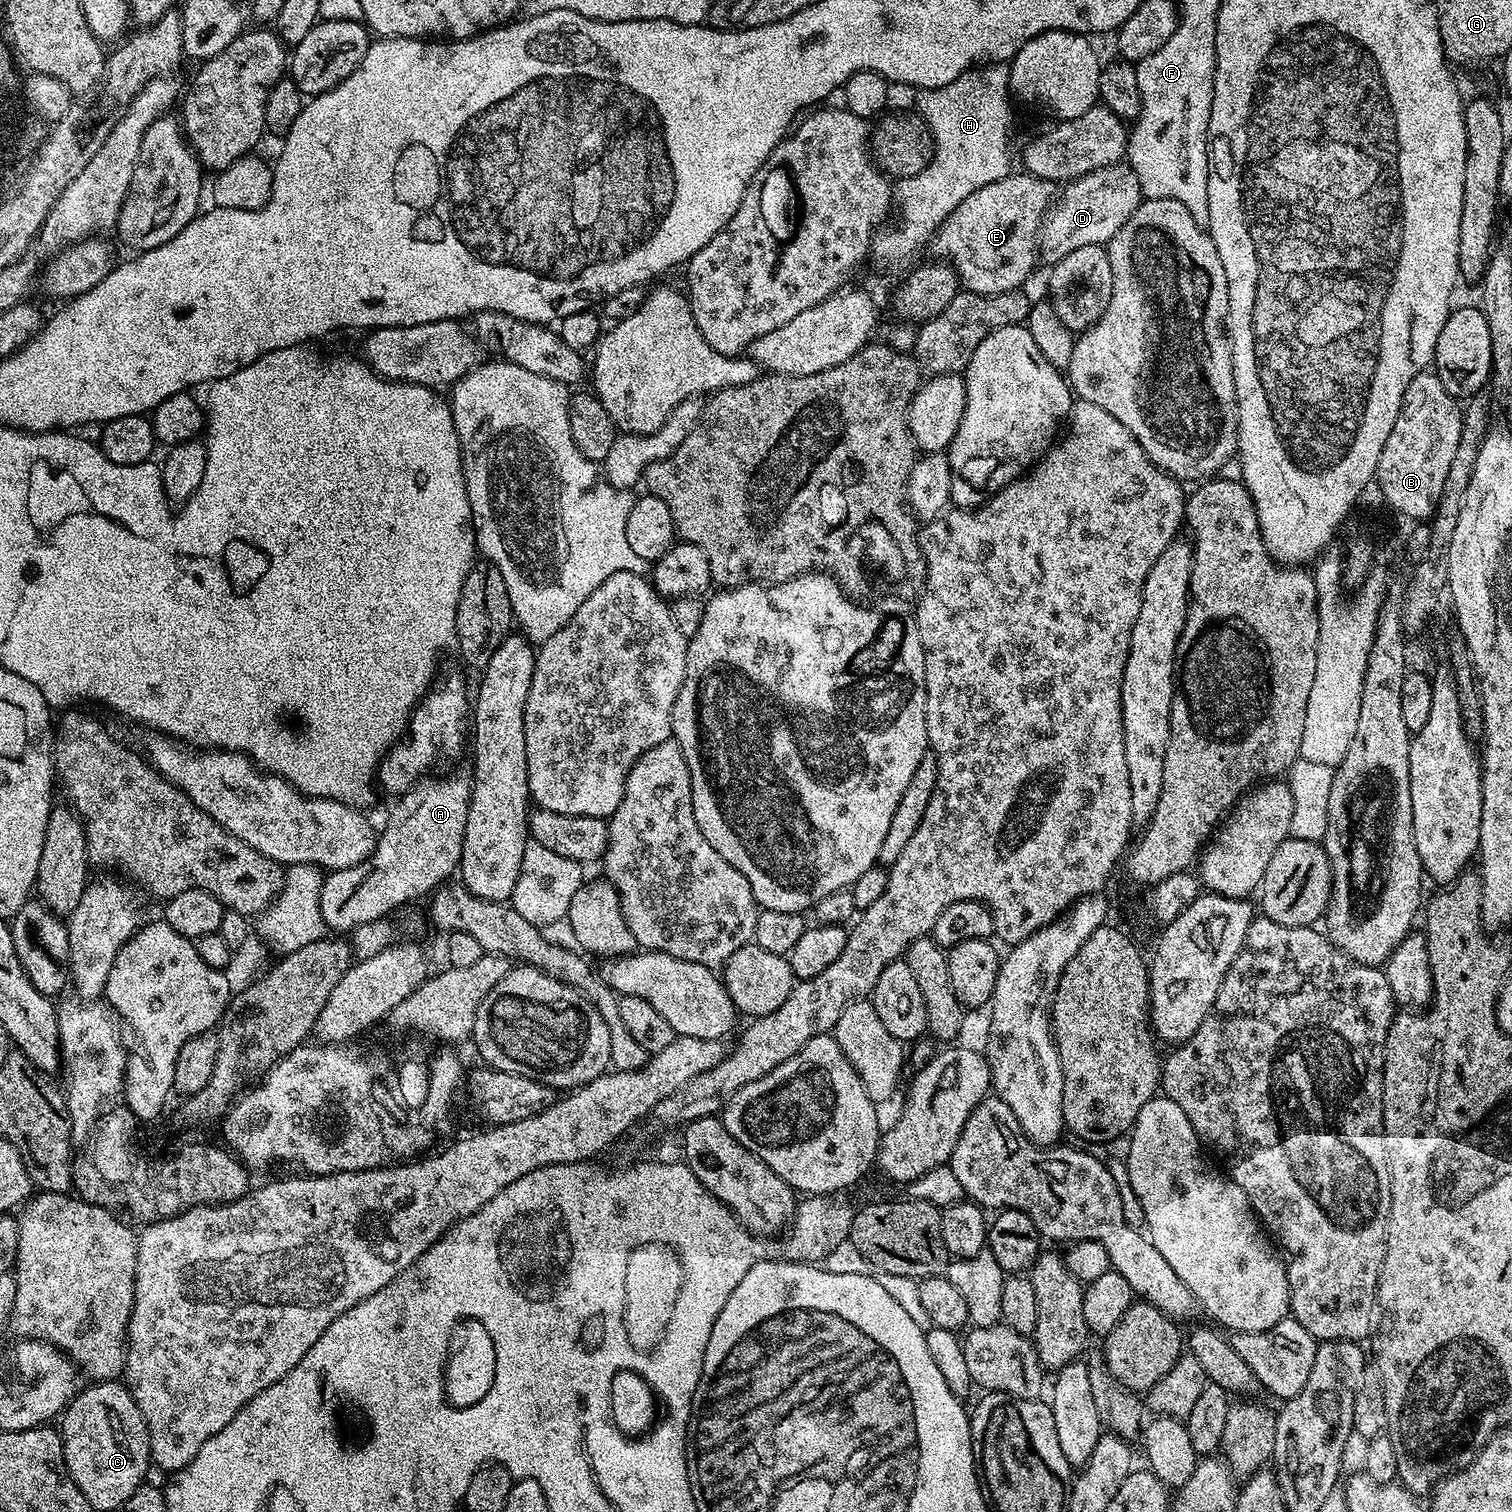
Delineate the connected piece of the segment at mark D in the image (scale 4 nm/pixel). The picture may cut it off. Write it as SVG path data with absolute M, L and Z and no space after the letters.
M1124 162L1099 168L1077 180L1067 181L1058 199L1049 207L1046 223L1042 228L1042 244L1043 247L1044 244L1048 247L1042 252L1043 263L1045 260L1045 265L1057 264L1063 253L1078 246L1107 245L1128 221L1130 214L1134 214L1141 199L1138 178L1132 167Z

